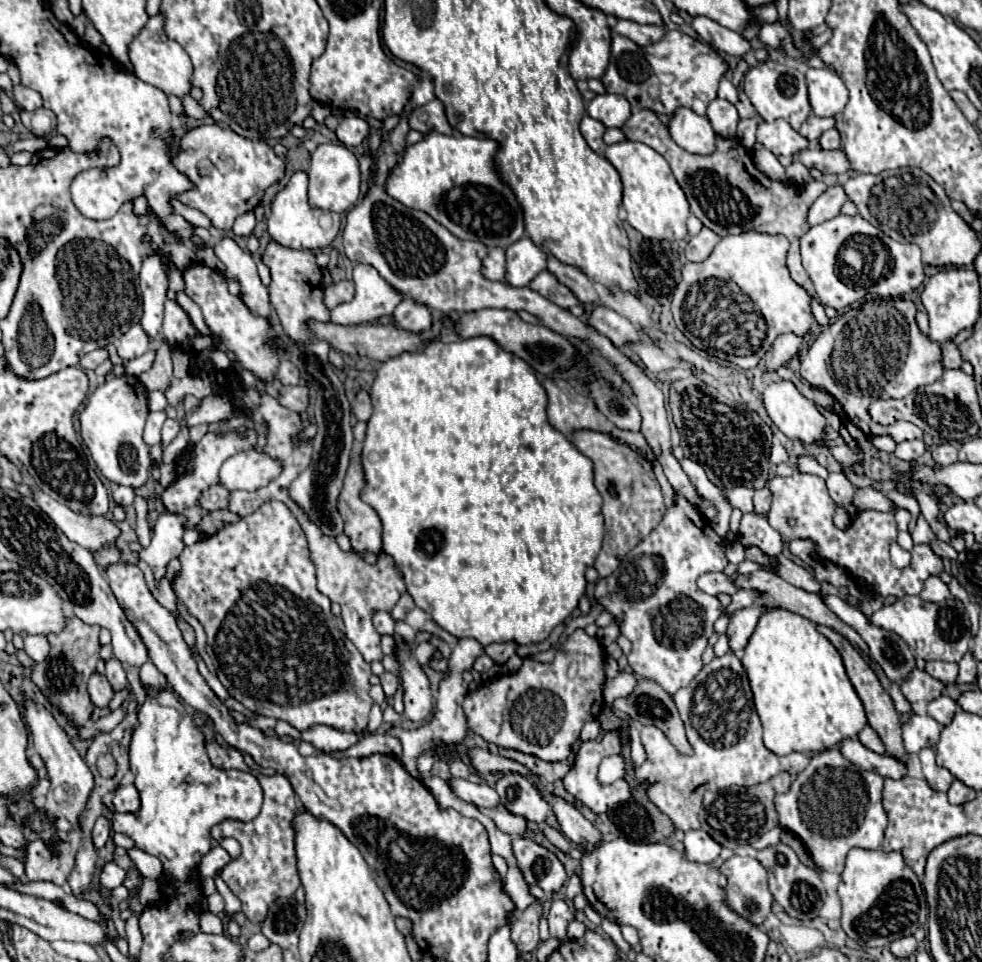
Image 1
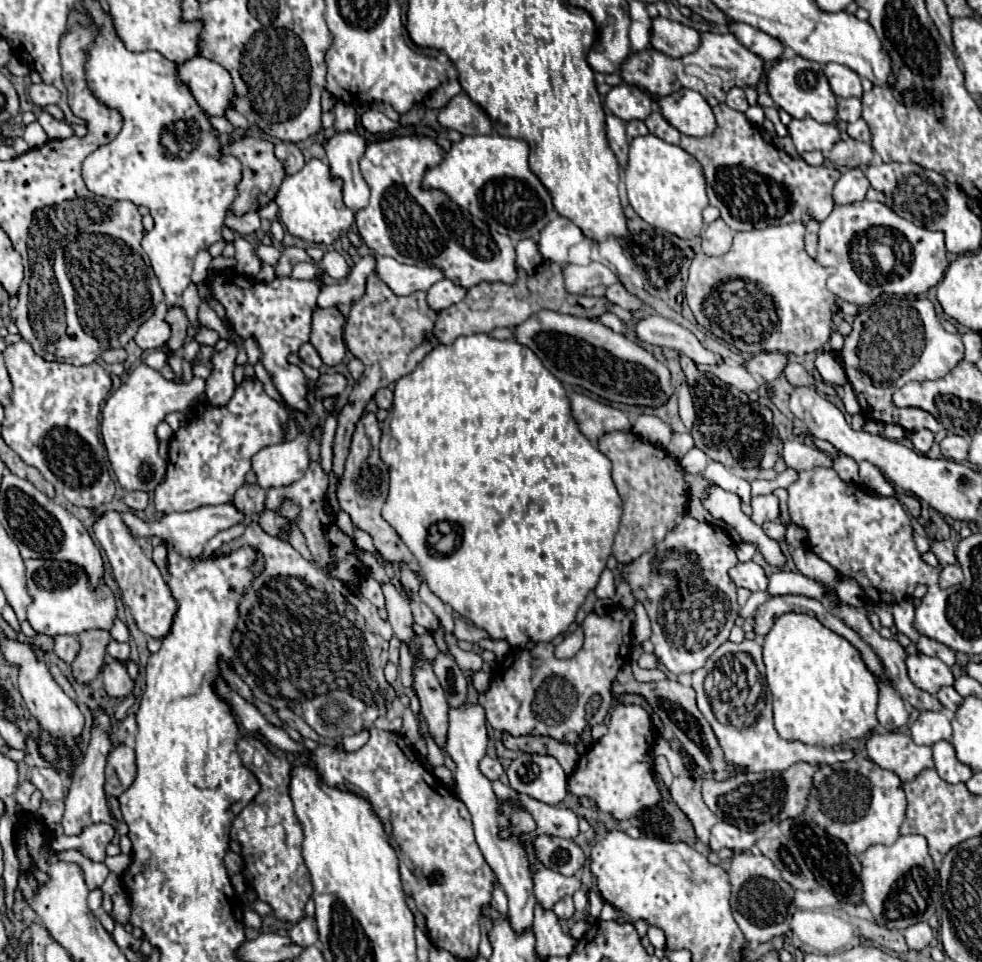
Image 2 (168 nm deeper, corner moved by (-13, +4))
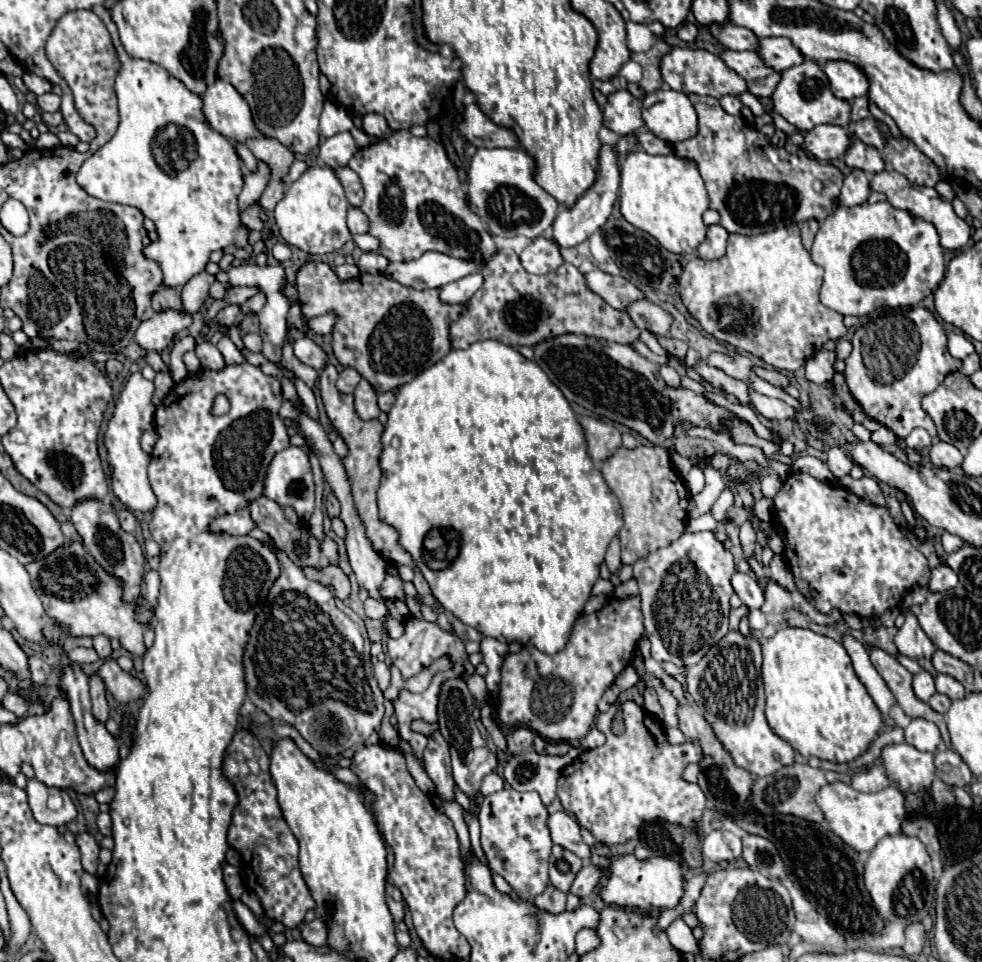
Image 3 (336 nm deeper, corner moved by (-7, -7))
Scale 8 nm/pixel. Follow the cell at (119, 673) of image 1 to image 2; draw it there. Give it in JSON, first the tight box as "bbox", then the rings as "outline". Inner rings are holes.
{"bbox":[106,639,130,663],"outline":[[[110,639],[106,651],[108,651],[114,659],[118,659],[118,661],[122,661],[122,663],[126,663],[128,657],[130,657],[130,647],[128,647],[128,643],[118,643],[118,641],[114,641],[114,639]]]}

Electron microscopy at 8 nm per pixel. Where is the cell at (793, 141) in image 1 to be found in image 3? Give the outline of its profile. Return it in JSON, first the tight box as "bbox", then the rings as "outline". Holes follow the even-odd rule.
{"bbox":[802,126,852,160],"outline":[[[816,126],[804,134],[802,148],[816,160],[836,160],[842,158],[846,148],[852,144],[848,130],[840,126]]]}

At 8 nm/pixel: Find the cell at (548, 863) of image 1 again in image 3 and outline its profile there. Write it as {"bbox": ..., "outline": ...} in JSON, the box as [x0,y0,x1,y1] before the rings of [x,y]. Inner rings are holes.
{"bbox":[550,846,582,892],"outline":[[[554,846],[550,856],[550,884],[562,892],[568,892],[572,880],[576,878],[578,870],[582,868],[582,860],[568,852],[566,848]]]}

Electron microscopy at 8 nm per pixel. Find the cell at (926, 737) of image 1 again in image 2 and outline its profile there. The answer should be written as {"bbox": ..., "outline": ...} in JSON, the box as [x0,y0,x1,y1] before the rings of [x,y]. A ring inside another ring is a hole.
{"bbox":[912,711,952,745],"outline":[[[922,711],[912,725],[912,739],[916,745],[934,745],[936,741],[950,741],[952,727],[944,711]]]}

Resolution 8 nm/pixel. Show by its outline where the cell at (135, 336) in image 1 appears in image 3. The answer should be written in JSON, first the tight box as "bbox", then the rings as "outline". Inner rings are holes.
{"bbox":[136,310,192,352],"outline":[[[166,310],[154,314],[150,320],[142,322],[136,330],[136,342],[146,352],[162,352],[168,348],[178,332],[192,324],[192,316],[186,312]]]}

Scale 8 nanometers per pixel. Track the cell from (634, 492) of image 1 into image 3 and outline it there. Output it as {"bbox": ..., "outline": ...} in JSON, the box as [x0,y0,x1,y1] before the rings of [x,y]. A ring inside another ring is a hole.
{"bbox":[600,446,688,564],"outline":[[[622,446],[602,462],[600,472],[624,512],[624,526],[618,534],[622,564],[634,564],[682,536],[688,516],[688,490],[672,466],[670,454],[662,446],[636,446],[634,450]]]}

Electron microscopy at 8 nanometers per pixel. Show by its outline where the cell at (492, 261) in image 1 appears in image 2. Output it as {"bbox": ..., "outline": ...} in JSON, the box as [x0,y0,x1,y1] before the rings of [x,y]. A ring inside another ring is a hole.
{"bbox":[516,239,542,273],"outline":[[[522,239],[516,245],[516,265],[532,273],[540,263],[542,263],[542,255],[538,253],[538,243],[534,239]]]}

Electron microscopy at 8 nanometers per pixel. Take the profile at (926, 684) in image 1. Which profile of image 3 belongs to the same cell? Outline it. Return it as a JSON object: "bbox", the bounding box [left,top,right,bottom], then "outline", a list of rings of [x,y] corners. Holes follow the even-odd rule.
{"bbox":[912,670,936,702],"outline":[[[926,670],[914,674],[912,678],[912,688],[914,688],[914,694],[918,700],[922,702],[928,702],[932,694],[936,694],[936,686],[934,686],[934,676]]]}

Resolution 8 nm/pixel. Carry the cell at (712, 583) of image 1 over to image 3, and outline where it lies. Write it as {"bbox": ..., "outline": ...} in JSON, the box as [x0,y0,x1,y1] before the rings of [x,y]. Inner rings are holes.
{"bbox":[732,572,764,610],"outline":[[[734,572],[732,588],[750,610],[756,610],[756,608],[760,608],[764,604],[764,590],[758,586],[754,576],[742,574],[742,572]]]}

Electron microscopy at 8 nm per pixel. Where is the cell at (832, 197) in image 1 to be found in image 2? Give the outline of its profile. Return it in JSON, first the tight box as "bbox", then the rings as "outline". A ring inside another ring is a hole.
{"bbox":[834,169,870,205],"outline":[[[848,169],[846,173],[842,173],[842,177],[834,187],[834,201],[836,205],[862,201],[866,197],[868,187],[870,187],[870,181],[866,179],[862,169]]]}

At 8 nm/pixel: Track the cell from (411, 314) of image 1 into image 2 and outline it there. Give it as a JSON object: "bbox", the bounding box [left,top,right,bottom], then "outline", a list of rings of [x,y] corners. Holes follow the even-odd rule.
{"bbox":[428,279,468,311],"outline":[[[442,279],[428,289],[428,305],[434,311],[442,311],[442,309],[462,301],[466,293],[468,293],[468,289],[462,289],[462,285],[454,285],[454,281],[450,281],[450,279]]]}

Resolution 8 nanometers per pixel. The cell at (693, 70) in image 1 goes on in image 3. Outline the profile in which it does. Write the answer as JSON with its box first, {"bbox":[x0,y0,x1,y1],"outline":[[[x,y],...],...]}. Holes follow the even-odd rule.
{"bbox":[720,48,780,98],"outline":[[[726,48],[720,52],[720,60],[724,60],[730,70],[746,80],[748,92],[756,98],[768,98],[780,80],[780,74],[764,66],[756,52],[734,52]]]}

